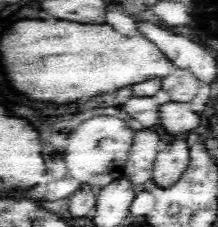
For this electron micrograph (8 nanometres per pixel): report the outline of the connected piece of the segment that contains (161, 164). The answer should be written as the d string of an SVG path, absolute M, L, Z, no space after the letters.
M180 136L166 144L162 150L158 150L158 158L154 164L154 180L158 186L168 186L182 176L190 160L188 154L188 142Z

